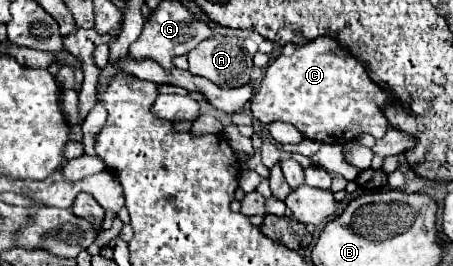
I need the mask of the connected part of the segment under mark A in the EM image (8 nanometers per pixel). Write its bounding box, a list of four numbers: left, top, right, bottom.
[189,36,253,88]

